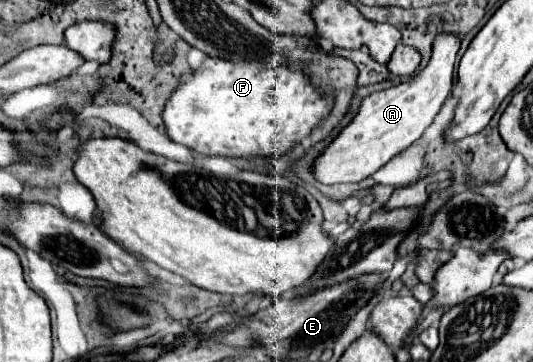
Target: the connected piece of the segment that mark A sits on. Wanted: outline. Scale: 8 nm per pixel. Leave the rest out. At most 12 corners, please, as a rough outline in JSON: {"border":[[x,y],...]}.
{"border":[[460,39],[368,95],[316,159],[320,183],[358,183],[420,139],[452,91]]}

